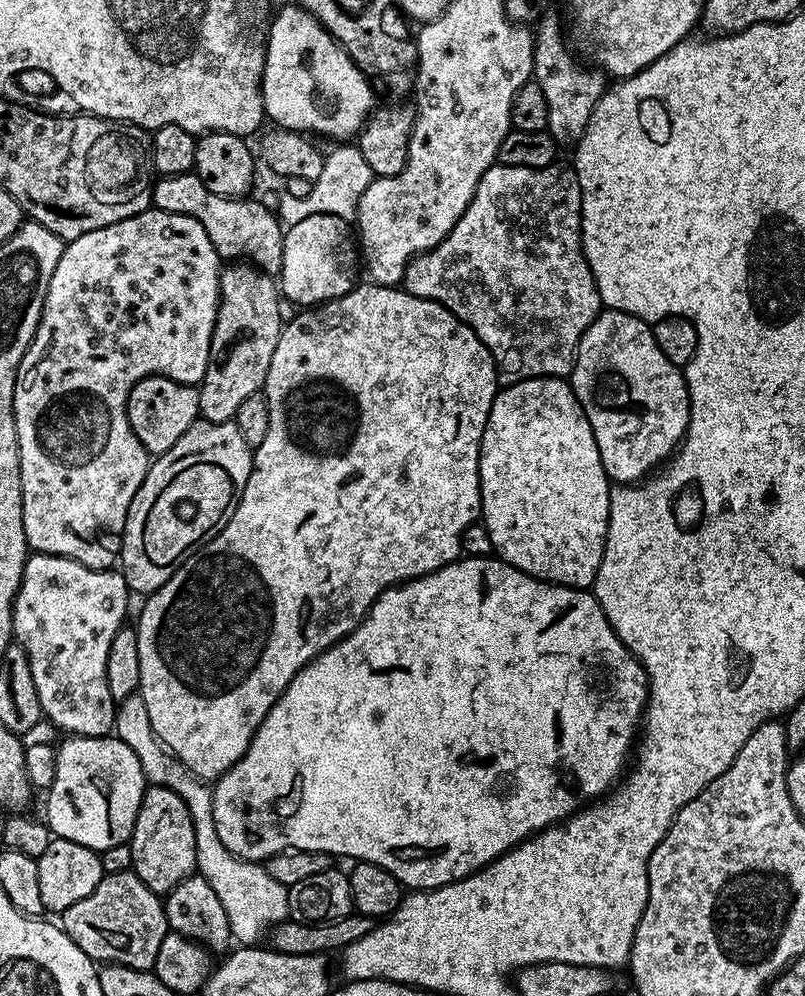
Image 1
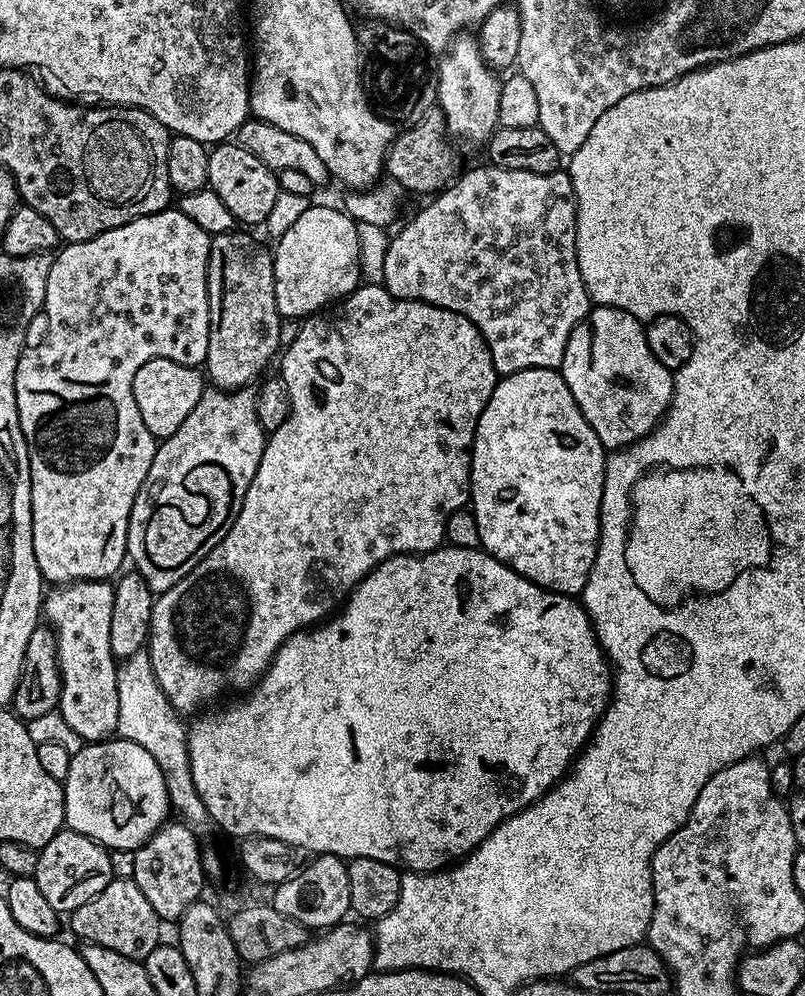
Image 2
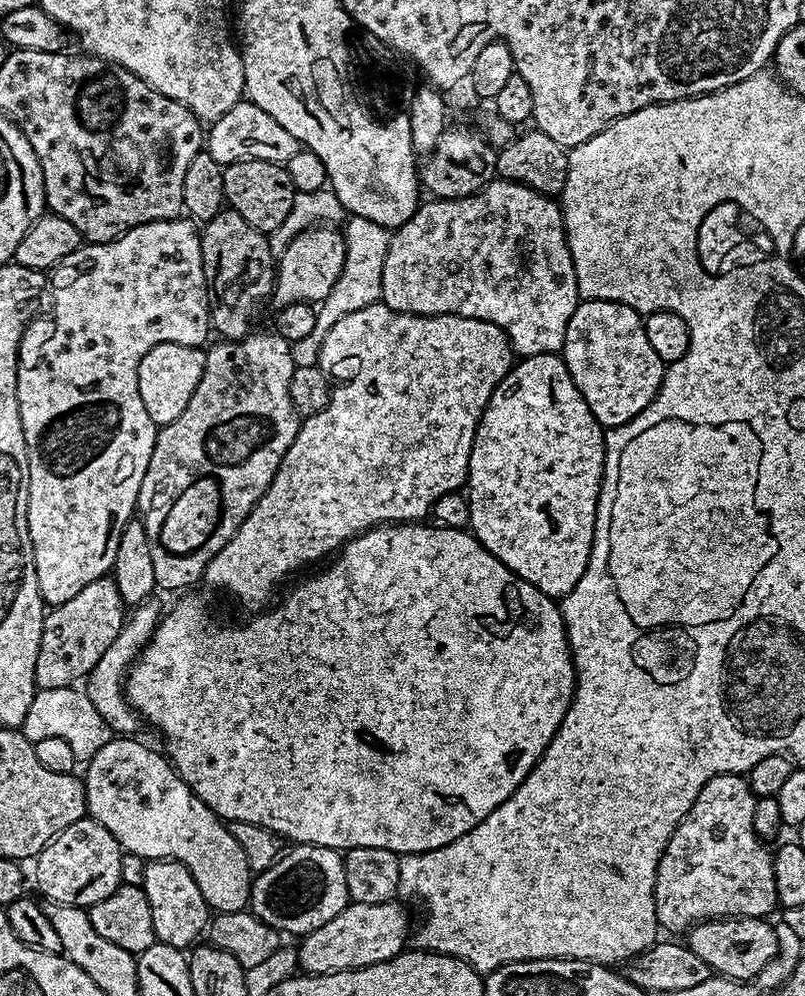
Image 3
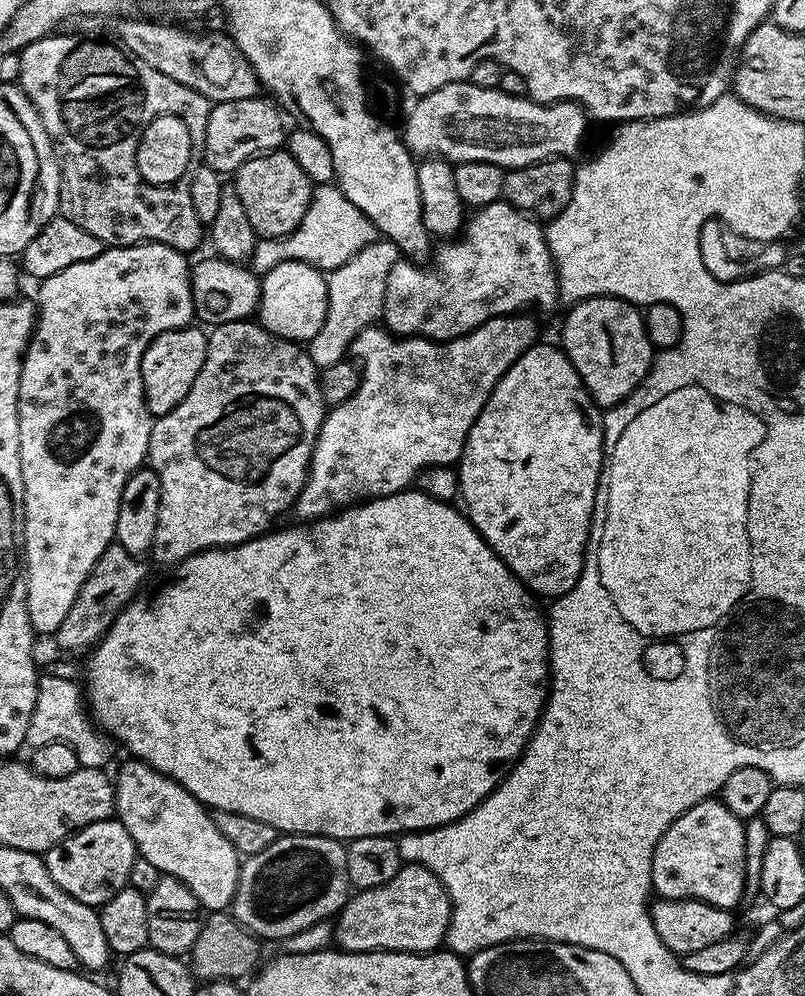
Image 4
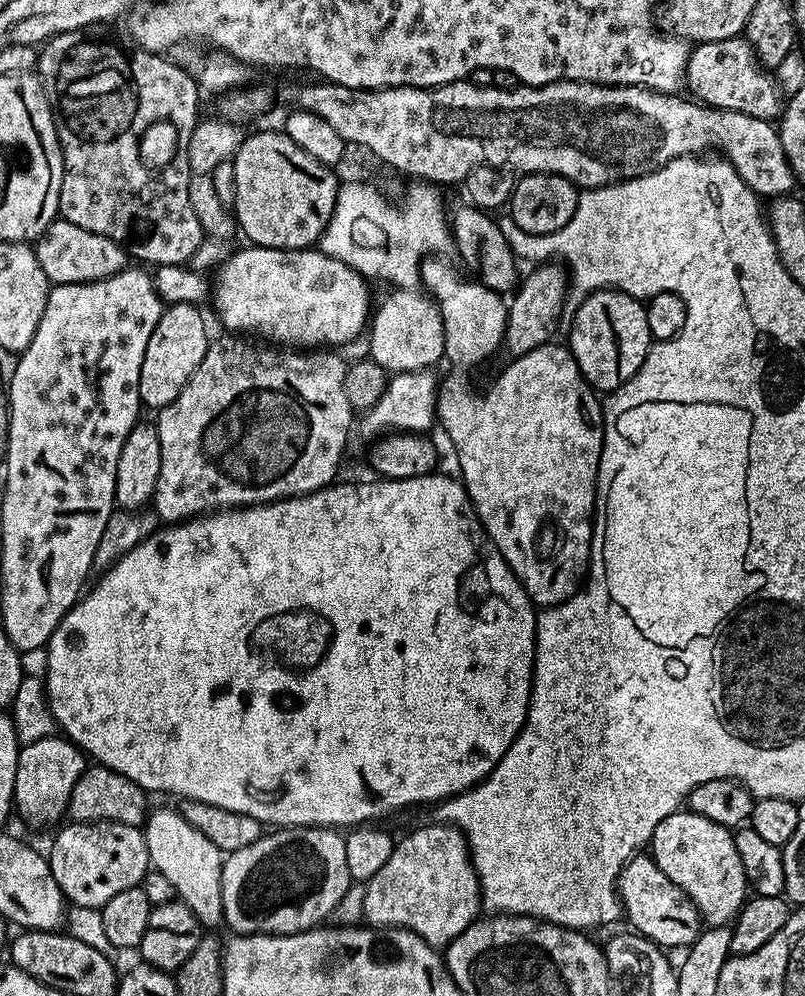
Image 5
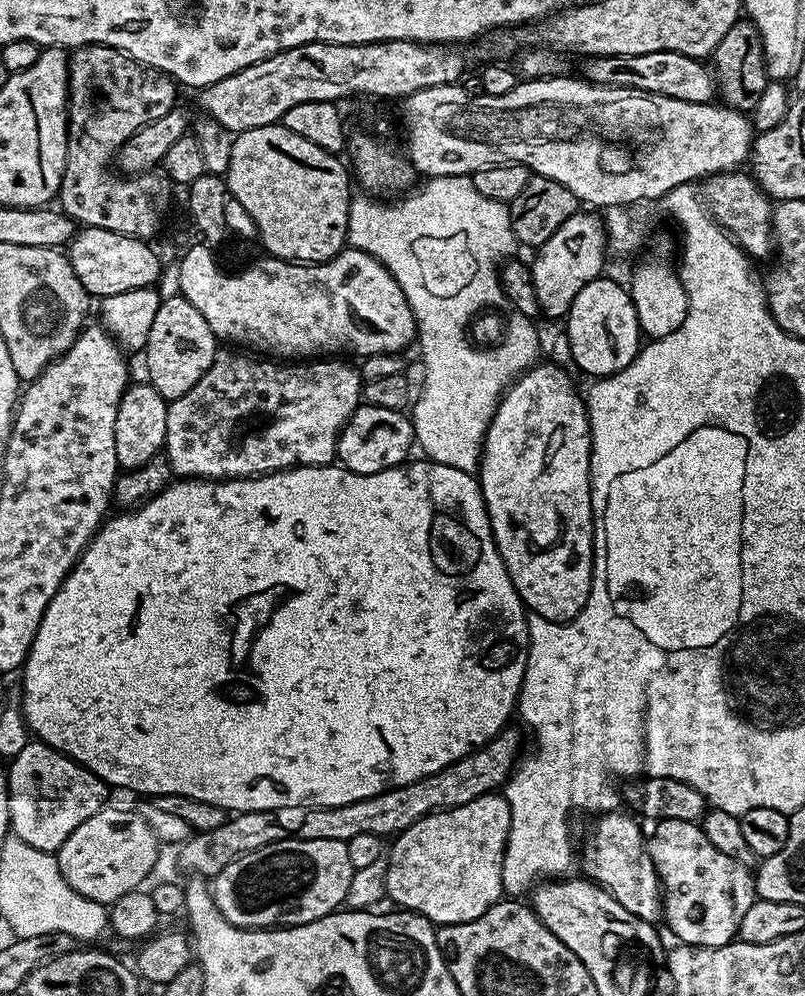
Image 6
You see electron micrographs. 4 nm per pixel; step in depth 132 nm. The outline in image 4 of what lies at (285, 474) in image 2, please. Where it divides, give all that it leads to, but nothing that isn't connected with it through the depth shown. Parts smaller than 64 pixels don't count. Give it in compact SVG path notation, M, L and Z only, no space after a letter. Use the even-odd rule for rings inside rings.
M528 314L495 316L473 332L453 340L425 340L422 336L396 336L383 326L371 326L354 338L351 355L364 356L360 386L356 395L335 405L325 415L308 477L294 505L300 522L322 520L351 505L377 496L389 496L411 489L421 472L434 466L452 466L466 446L468 431L486 406L494 386L537 343L536 324Z

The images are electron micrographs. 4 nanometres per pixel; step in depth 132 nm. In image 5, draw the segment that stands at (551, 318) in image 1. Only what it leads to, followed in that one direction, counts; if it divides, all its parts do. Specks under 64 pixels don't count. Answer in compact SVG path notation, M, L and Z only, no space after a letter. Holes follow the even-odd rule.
M401 288L389 292L392 293L381 302L377 312L375 309L370 320L370 331L366 336L368 356L390 374L435 369L435 364L445 359L440 307L432 296L420 290Z

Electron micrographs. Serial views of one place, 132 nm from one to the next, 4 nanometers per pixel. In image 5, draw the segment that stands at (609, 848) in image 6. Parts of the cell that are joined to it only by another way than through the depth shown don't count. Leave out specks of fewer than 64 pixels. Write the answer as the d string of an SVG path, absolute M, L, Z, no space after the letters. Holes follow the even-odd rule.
M637 854L628 861L616 880L623 915L633 924L635 931L664 950L687 949L700 936L702 921L700 911L683 890L655 864L648 854Z

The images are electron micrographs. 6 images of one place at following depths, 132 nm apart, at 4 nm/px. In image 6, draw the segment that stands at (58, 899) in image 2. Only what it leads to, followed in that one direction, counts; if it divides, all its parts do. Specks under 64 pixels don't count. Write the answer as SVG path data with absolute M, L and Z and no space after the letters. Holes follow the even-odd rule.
M106 806L94 818L86 818L55 853L62 874L78 894L94 902L110 906L122 894L130 894L152 872L162 851L150 826L140 817L139 811L123 812L120 808Z

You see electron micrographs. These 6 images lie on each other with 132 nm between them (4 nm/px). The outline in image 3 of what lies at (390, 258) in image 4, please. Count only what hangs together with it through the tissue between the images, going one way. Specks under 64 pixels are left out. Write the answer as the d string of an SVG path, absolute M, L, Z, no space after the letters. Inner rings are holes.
M361 216L349 217L345 226L343 235L346 250L343 269L330 292L319 303L314 329L310 334L306 334L306 337L293 343L292 357L297 368L319 363L322 342L325 341L326 334L333 328L334 323L356 310L364 309L368 305L381 301L382 269L386 252L389 249L389 231Z

